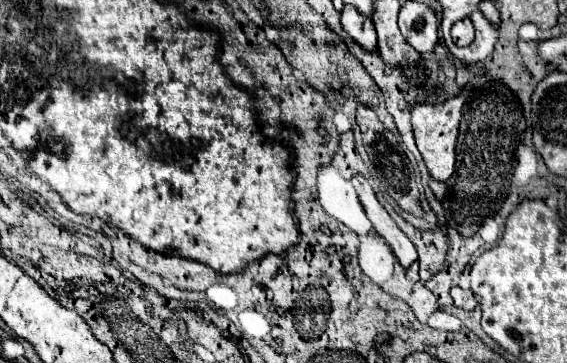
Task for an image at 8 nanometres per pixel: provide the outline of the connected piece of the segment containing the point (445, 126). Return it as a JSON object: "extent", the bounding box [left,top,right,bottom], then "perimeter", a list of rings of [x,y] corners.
{"extent":[412,95,464,181],"perimeter":[[[458,95],[444,103],[436,103],[436,105],[422,103],[412,109],[412,129],[414,129],[418,151],[422,153],[422,159],[436,181],[448,181],[448,177],[454,173],[456,139],[458,139],[458,123],[462,117],[462,105],[464,105],[464,95]]]}

